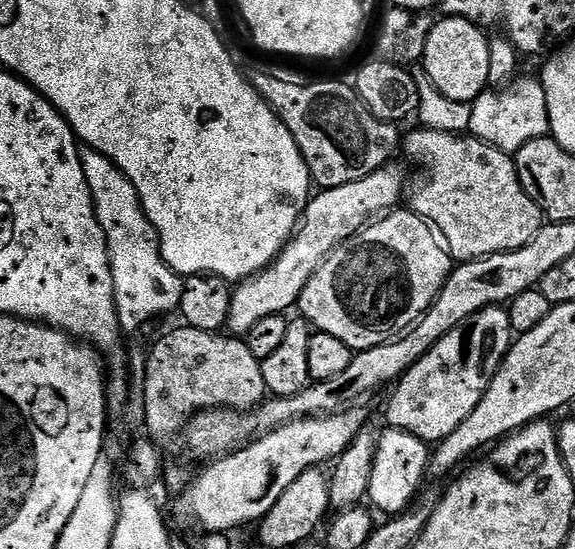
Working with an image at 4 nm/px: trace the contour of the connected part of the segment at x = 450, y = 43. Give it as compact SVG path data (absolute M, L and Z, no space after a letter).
M438 18L425 42L423 70L443 97L471 104L489 87L491 53L486 32L466 19Z

